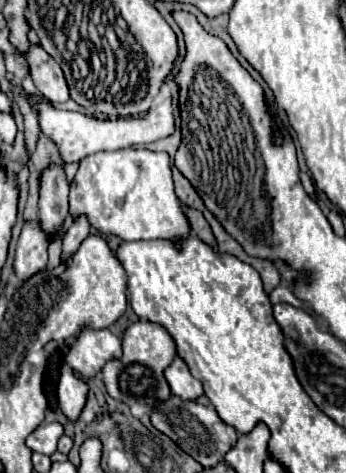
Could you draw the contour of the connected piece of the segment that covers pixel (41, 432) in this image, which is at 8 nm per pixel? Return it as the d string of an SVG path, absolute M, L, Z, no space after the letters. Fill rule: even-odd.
M58 422L54 424L40 424L28 438L26 438L26 446L32 452L40 452L46 456L52 456L56 452L56 442L58 438L64 434L62 426Z

